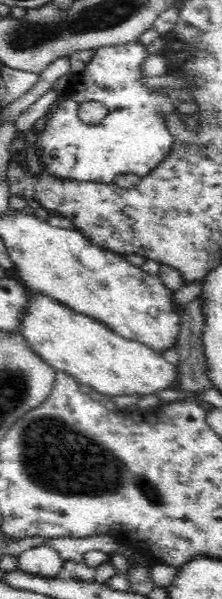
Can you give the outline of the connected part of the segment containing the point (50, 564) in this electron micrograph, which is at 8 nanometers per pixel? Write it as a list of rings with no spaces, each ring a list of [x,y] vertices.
[[[48,543],[28,549],[16,559],[22,571],[37,573],[44,577],[58,577],[63,564],[63,559]]]

